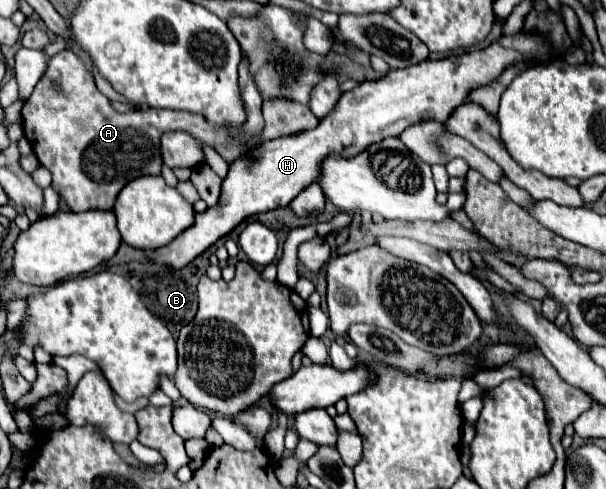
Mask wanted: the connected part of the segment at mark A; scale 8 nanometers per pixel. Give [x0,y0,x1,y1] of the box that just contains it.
[23,49,265,211]

